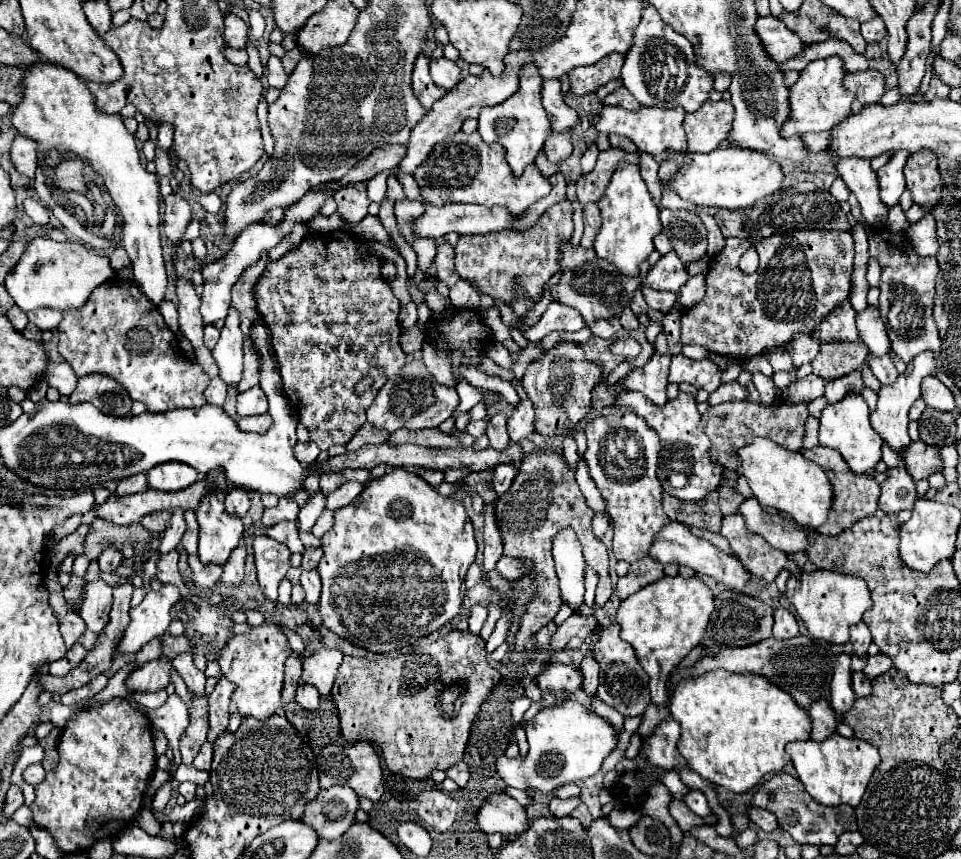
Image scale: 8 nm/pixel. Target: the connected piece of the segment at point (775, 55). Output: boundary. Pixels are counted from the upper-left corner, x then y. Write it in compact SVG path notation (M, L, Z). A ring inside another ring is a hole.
M758 17L754 31L758 31L758 39L762 39L762 45L766 47L766 55L774 59L776 63L782 63L790 57L794 57L798 51L802 51L806 45L800 41L800 37L782 25L776 17Z

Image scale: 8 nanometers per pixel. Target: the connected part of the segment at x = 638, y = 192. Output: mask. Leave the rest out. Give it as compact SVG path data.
M620 163L612 175L610 185L606 187L604 197L598 201L598 207L602 215L602 225L594 241L598 257L618 267L622 275L638 277L638 265L654 251L654 237L662 231L658 207L654 205L652 195L648 193L646 183L640 177L640 169L630 163Z

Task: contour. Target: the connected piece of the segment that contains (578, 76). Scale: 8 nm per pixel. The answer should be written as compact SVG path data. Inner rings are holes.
M610 53L590 67L576 67L570 71L570 91L572 95L596 93L608 81L620 79L620 69L624 63L622 53Z

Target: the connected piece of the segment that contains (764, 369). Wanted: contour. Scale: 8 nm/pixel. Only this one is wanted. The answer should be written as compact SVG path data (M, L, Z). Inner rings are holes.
M756 355L756 357L750 357L750 359L746 359L744 361L744 369L746 371L750 371L750 373L764 373L764 375L772 375L774 373L774 369L772 369L772 365L768 363L768 359L764 357L764 355Z

